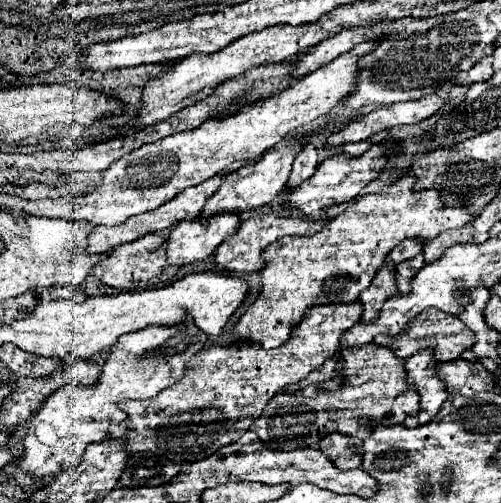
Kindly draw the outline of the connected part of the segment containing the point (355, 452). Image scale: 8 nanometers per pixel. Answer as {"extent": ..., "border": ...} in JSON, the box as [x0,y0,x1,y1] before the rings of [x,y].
{"extent":[317,433,363,469],"border":[[[329,433],[329,437],[319,439],[317,449],[321,453],[327,453],[339,469],[353,469],[361,467],[361,453],[363,453],[363,441],[353,435],[341,435],[341,433]]]}

